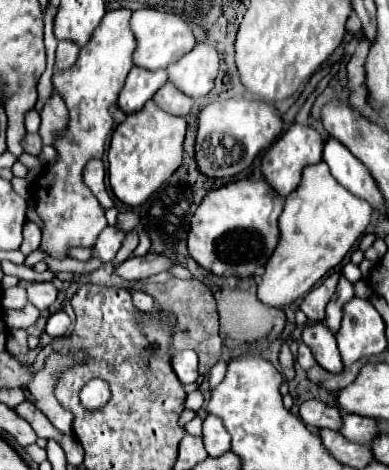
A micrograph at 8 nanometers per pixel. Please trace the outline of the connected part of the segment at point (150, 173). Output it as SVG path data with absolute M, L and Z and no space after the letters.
M148 100L142 110L128 114L114 130L108 150L108 180L114 196L128 206L138 206L156 192L182 162L184 134L186 120L182 116L166 114L154 100Z

